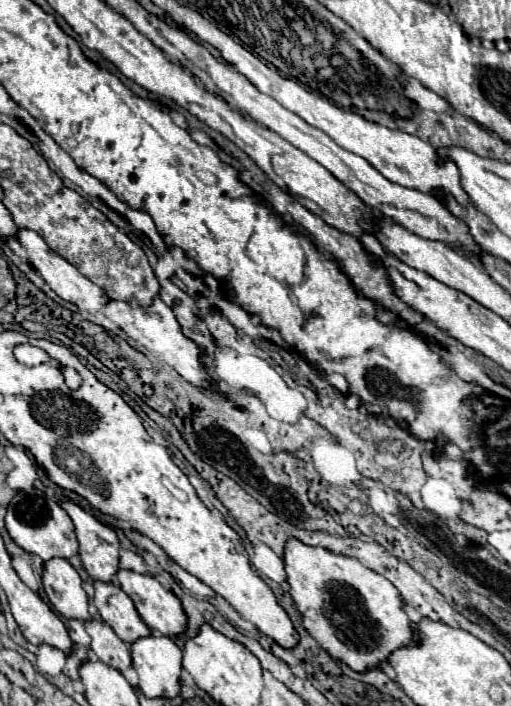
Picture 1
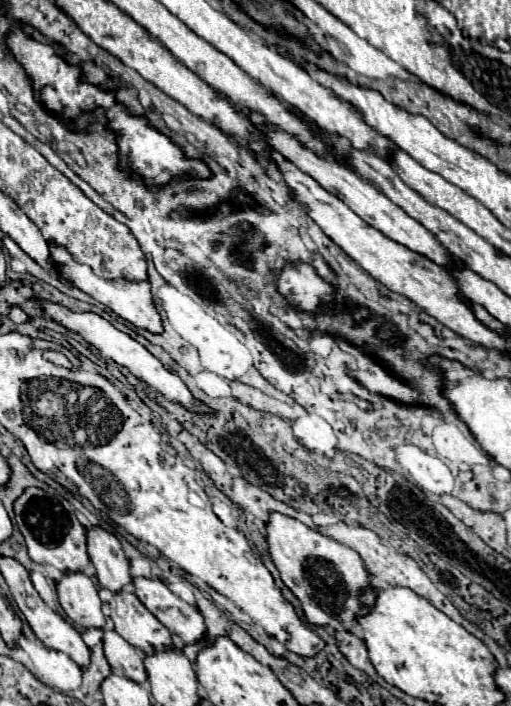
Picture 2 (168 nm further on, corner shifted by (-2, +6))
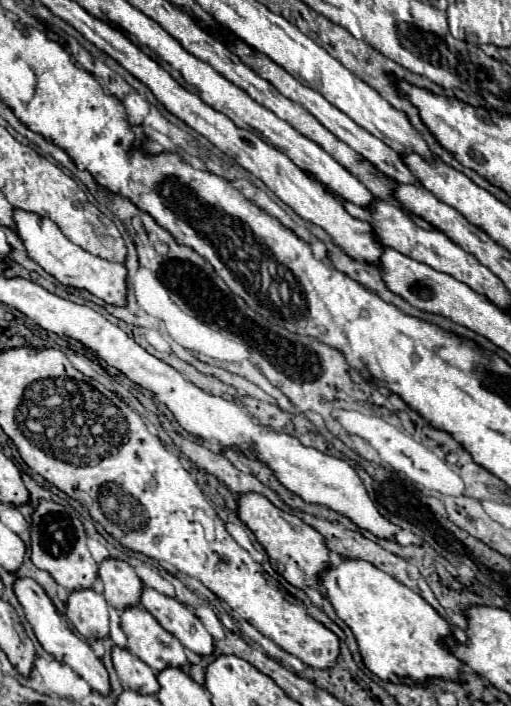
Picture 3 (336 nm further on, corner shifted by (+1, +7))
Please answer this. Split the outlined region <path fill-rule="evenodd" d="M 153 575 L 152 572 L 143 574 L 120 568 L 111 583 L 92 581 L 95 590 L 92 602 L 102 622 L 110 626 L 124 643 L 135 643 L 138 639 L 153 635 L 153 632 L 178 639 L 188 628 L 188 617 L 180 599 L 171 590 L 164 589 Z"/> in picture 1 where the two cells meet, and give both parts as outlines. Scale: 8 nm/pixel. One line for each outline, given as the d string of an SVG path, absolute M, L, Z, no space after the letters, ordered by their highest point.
M125 569L118 570L114 581L119 584L122 591L132 599L134 606L140 614L142 621L150 627L152 632L160 633L165 637L178 639L185 633L188 628L188 617L182 608L182 603L171 590L166 590L154 579L154 573L149 574L136 573Z
M93 580L95 590L93 604L101 615L102 622L114 630L124 643L135 643L138 639L153 635L152 630L138 614L134 603L115 581L103 583Z

